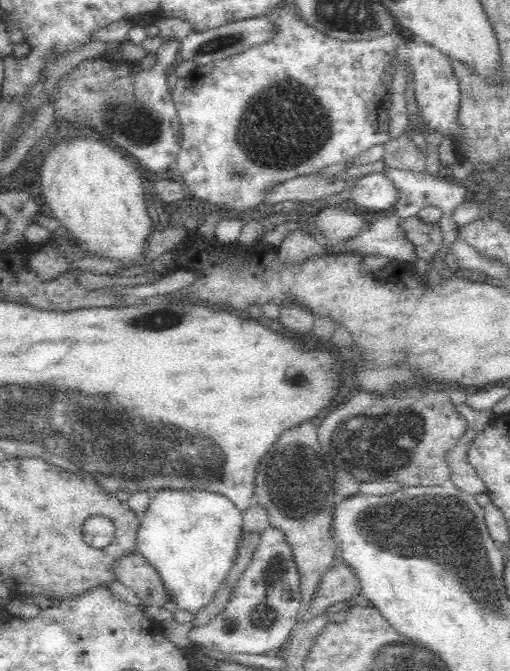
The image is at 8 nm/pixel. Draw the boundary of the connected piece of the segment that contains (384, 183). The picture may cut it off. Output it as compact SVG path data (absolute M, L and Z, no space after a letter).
M371 172L357 178L351 199L357 207L387 213L395 205L399 205L400 194L395 180L386 172Z

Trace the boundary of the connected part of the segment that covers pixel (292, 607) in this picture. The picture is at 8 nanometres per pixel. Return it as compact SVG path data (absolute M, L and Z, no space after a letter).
M274 524L261 530L256 550L228 596L220 612L210 616L210 620L194 626L189 638L194 644L215 651L234 654L268 654L282 651L292 639L293 632L300 626L303 600L301 582L295 552L288 540L287 532Z

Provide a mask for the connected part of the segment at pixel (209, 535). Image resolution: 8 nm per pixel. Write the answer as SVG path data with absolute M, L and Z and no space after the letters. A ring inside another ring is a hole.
M197 487L160 488L152 491L148 509L141 518L137 532L138 554L142 555L160 573L166 585L168 598L178 608L197 612L206 606L218 590L224 574L230 570L242 530L242 513L226 496Z

